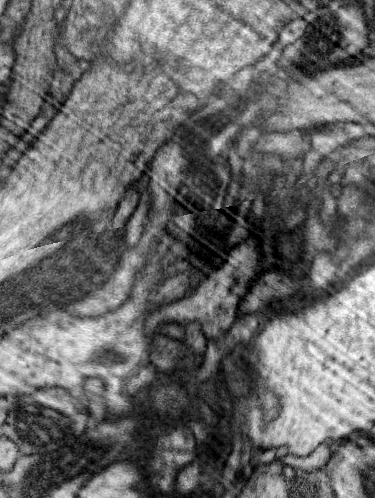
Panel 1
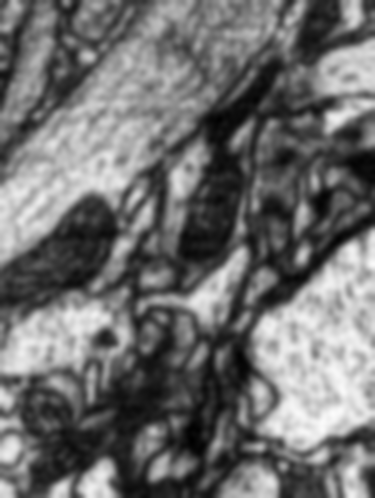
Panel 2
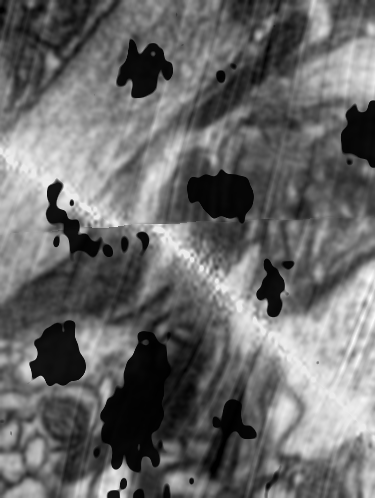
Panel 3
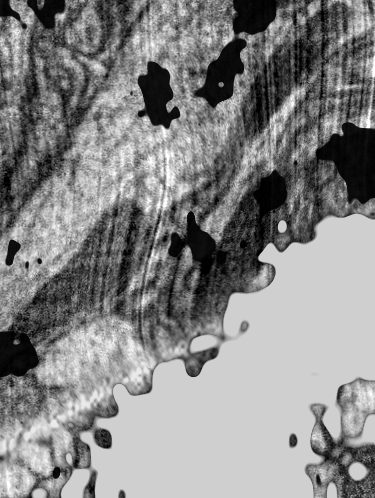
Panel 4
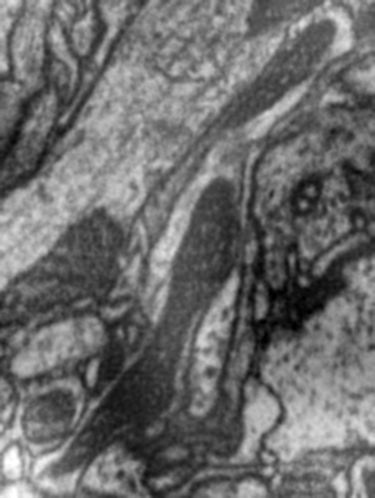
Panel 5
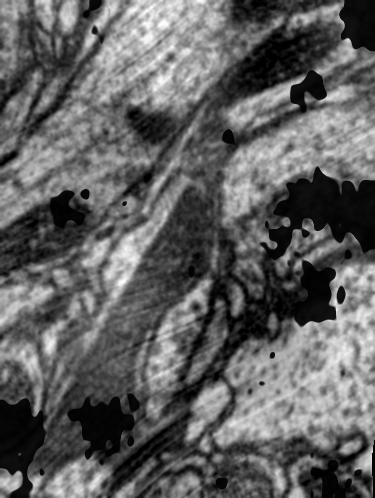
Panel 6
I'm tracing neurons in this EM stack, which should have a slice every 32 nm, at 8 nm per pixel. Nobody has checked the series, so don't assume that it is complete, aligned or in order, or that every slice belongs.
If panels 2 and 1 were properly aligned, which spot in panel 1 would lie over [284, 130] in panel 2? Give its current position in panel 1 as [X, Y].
[267, 146]

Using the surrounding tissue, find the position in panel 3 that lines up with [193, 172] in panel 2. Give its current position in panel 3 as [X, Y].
[166, 162]

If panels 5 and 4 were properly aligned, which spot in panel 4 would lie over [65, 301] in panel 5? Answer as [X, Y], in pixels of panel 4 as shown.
[87, 306]

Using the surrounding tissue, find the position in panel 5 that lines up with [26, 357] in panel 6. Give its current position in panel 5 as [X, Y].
[73, 381]

